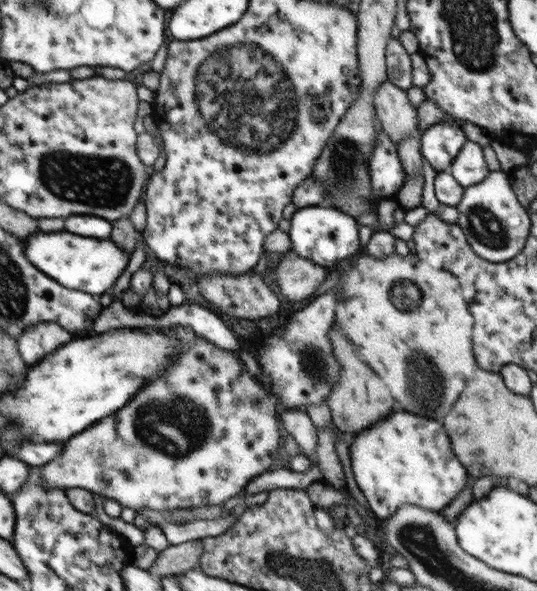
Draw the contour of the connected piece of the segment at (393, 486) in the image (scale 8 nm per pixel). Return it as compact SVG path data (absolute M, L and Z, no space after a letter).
M397 408L392 411L390 416L386 416L375 426L370 426L370 428L366 428L359 434L355 434L355 436L350 438L353 440L352 443L349 444L349 451L355 482L363 493L370 510L381 520L389 519L391 515L395 515L397 509L401 508L403 505L417 505L429 511L441 512L453 501L453 499L455 499L455 497L457 497L457 495L459 495L459 493L461 493L461 491L463 491L463 488L465 488L465 483L467 483L467 480L469 479L466 468L463 466L463 464L461 464L461 461L456 457L456 454L452 449L452 444L450 443L450 438L447 436L446 430L444 429L444 425L437 420L433 420L432 418L423 418L418 414L411 414L406 410Z

